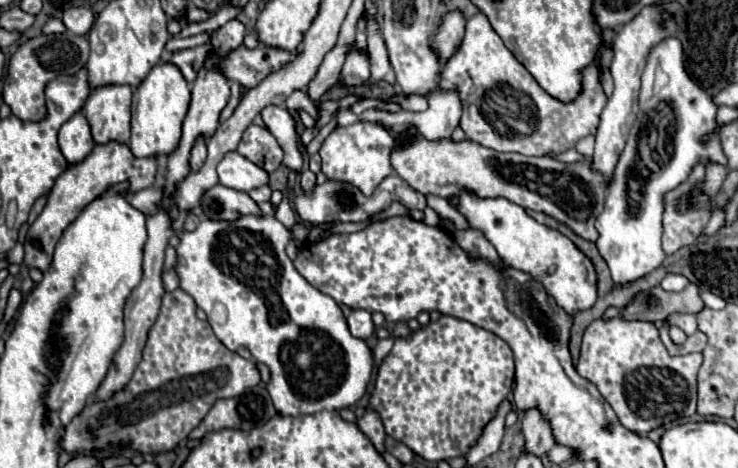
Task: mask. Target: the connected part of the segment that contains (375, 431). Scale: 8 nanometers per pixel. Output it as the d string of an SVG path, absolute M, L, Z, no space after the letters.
M366 410L366 414L360 418L360 420L356 420L356 426L368 436L368 440L374 444L374 448L378 450L378 452L384 452L384 426L382 426L382 420L378 418L378 414L376 412L372 412L372 410Z

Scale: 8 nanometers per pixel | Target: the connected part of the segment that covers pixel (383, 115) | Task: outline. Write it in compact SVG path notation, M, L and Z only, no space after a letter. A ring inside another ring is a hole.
M434 88L432 92L428 92L426 100L428 100L426 112L389 113L374 109L364 112L360 117L362 120L384 123L384 126L392 127L394 130L402 130L407 124L412 124L428 140L450 138L462 116L458 92L456 90L444 92L440 88ZM370 111L373 111L373 119Z

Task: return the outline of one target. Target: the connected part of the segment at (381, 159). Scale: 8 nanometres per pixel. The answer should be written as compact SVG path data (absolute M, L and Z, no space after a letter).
M358 122L352 126L336 128L322 144L320 156L322 156L322 172L326 172L328 180L340 180L350 182L358 186L366 196L374 192L374 188L392 174L390 164L390 152L394 148L394 136L388 128L376 124L376 122Z

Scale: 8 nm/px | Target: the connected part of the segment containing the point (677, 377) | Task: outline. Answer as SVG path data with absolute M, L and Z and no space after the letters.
M616 316L610 320L598 318L586 328L576 370L598 388L622 426L636 434L648 434L652 428L668 426L676 418L696 412L696 374L700 364L702 354L670 356L654 322Z

